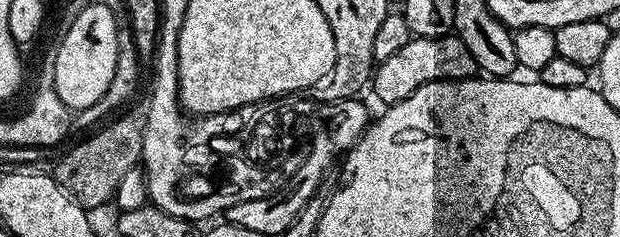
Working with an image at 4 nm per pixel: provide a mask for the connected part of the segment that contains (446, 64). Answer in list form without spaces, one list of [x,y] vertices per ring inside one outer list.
[[[454,35],[445,37],[416,37],[412,36],[401,51],[389,55],[389,59],[378,62],[373,70],[373,86],[375,97],[383,101],[384,106],[396,105],[401,99],[413,95],[417,87],[430,81],[466,81],[474,78],[477,66],[473,55],[469,55],[469,47],[461,43]]]

